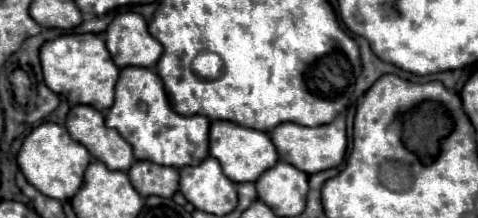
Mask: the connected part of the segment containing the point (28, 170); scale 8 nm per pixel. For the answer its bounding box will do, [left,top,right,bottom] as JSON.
[16,122,90,200]

